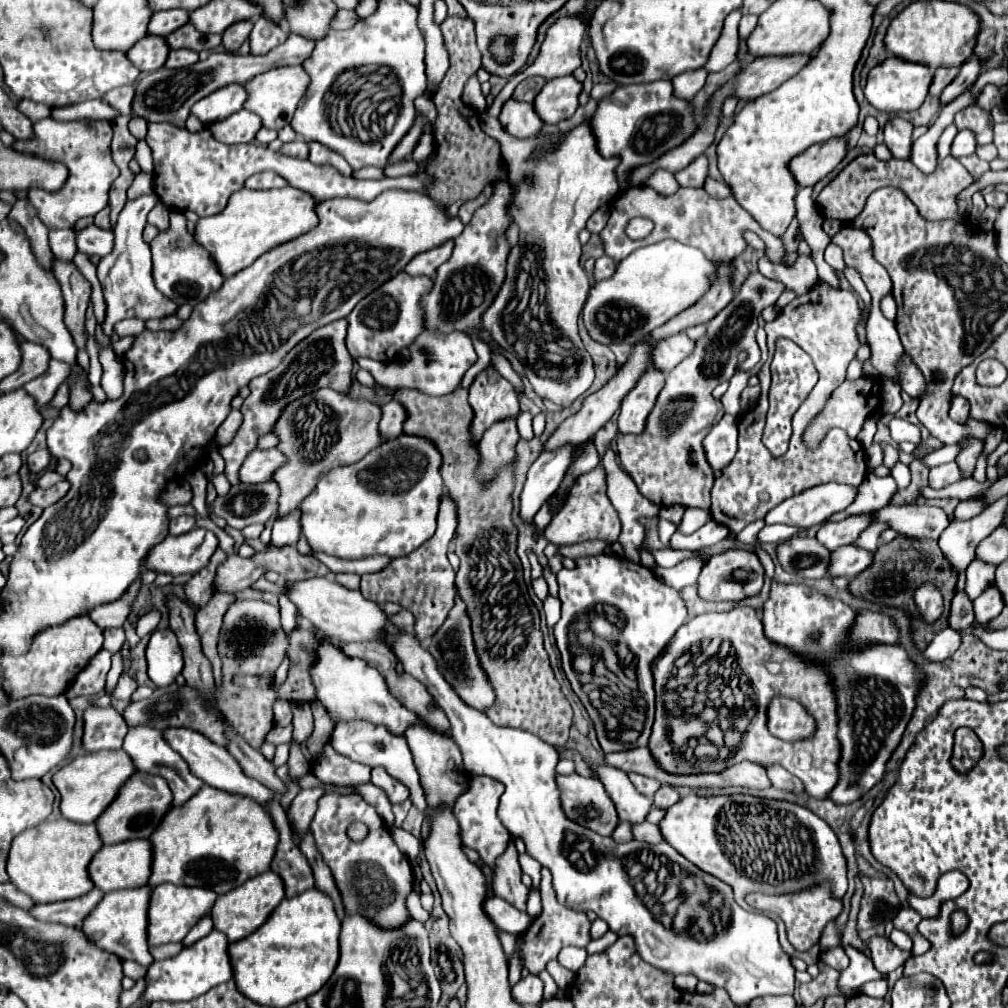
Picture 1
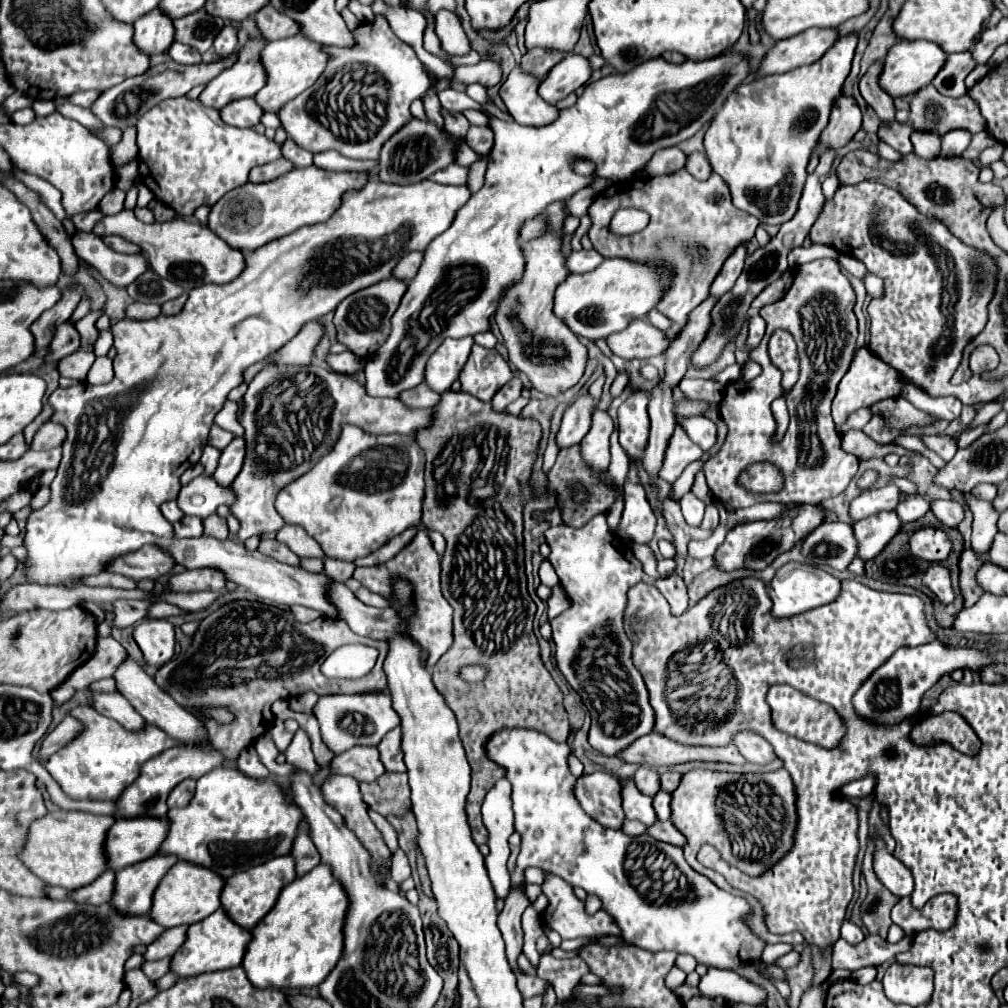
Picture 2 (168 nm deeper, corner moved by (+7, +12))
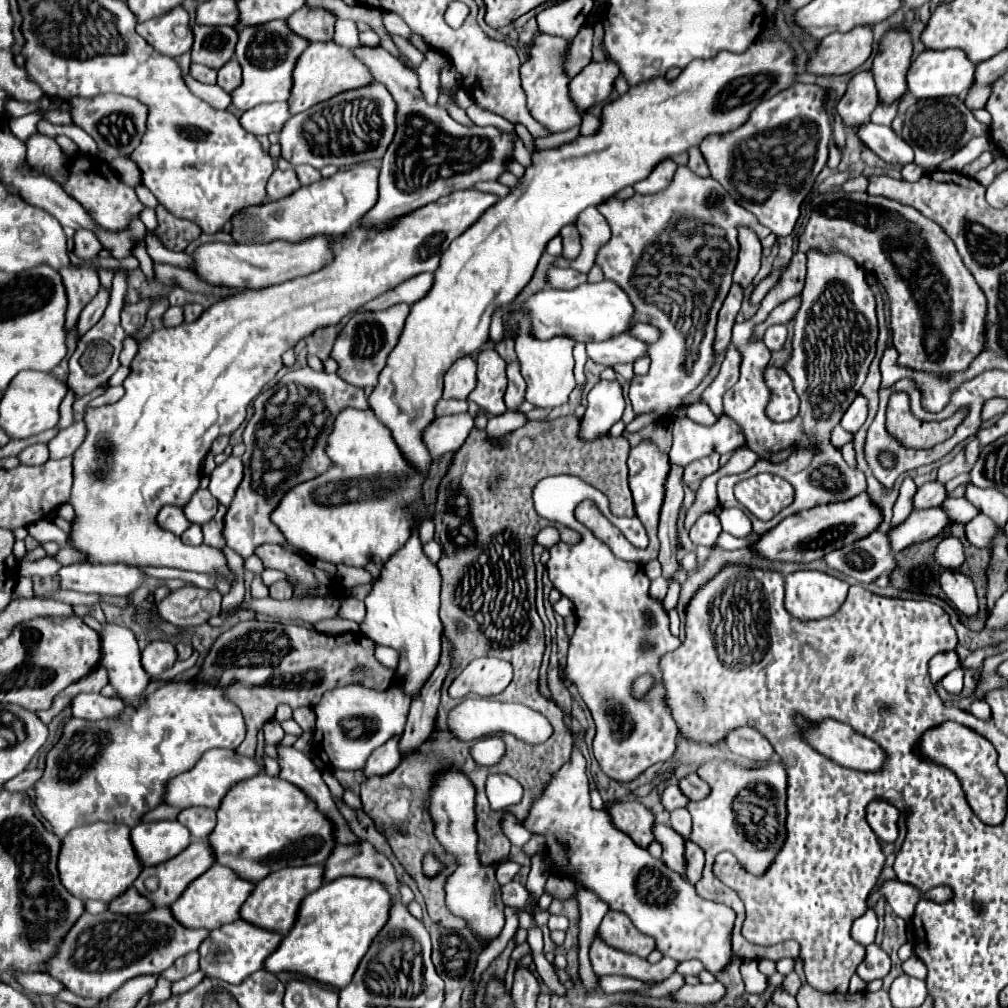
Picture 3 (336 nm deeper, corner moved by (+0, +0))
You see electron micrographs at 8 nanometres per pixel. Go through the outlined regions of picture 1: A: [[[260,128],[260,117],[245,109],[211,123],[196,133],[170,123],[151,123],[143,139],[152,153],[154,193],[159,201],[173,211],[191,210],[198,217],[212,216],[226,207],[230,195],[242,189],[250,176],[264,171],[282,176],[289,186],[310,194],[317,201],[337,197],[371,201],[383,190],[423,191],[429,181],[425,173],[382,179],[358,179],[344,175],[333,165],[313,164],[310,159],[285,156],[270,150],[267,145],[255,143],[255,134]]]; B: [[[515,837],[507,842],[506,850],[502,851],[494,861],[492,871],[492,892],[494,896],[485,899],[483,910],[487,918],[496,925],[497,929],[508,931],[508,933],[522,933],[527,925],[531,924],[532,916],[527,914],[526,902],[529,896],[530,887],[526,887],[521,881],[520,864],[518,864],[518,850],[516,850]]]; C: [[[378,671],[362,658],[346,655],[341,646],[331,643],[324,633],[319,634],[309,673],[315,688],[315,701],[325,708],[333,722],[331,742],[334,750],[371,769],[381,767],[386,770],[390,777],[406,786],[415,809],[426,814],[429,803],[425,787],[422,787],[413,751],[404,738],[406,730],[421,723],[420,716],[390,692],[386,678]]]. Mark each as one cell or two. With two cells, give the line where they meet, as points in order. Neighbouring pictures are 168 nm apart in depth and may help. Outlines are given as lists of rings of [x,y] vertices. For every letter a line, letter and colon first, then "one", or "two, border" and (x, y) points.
A: two, border (206, 126), (209, 133), (216, 140), (223, 143), (253, 142)
B: two, border (494, 895), (506, 899), (515, 907), (525, 911)
C: two, border (334, 728), (341, 721), (365, 720), (377, 725), (383, 725), (391, 733), (403, 736)

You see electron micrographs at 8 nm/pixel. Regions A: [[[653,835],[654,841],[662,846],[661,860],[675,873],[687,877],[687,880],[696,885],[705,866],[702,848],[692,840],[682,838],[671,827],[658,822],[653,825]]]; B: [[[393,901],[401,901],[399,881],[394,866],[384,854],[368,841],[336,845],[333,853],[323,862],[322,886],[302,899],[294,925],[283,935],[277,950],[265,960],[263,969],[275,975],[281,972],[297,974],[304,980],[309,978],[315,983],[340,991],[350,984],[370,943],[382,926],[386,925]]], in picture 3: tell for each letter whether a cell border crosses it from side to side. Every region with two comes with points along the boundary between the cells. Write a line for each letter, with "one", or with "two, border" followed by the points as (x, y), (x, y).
A: two, border (685, 839), (684, 857), (684, 875)
B: two, border (322, 883), (341, 875), (357, 875), (372, 878), (385, 889), (393, 900)

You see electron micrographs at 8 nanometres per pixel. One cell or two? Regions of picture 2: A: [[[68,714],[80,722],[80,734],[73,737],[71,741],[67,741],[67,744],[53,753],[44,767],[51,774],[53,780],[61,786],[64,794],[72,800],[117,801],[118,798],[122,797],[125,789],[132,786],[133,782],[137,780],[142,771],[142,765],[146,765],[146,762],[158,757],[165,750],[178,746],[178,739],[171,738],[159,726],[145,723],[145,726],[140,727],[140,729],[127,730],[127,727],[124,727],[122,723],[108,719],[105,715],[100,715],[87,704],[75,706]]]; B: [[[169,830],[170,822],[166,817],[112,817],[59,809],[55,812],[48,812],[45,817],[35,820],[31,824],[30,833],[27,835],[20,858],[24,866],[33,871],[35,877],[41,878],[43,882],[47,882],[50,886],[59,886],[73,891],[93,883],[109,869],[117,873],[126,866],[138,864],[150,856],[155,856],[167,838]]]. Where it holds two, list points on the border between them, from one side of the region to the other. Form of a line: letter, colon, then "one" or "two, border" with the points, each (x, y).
A: one
B: two, border (117, 817), (108, 829), (104, 845), (109, 868)

